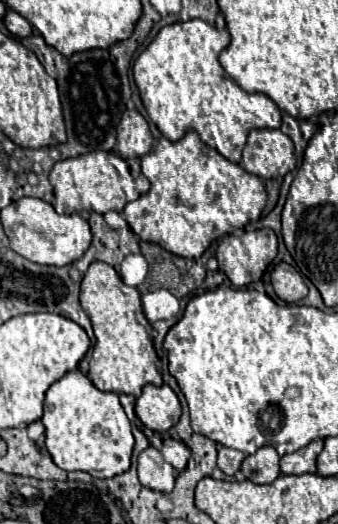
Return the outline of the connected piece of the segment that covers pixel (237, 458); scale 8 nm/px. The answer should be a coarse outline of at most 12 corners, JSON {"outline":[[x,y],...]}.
{"outline":[[218,447],[218,467],[226,475],[240,469],[242,451]]}

